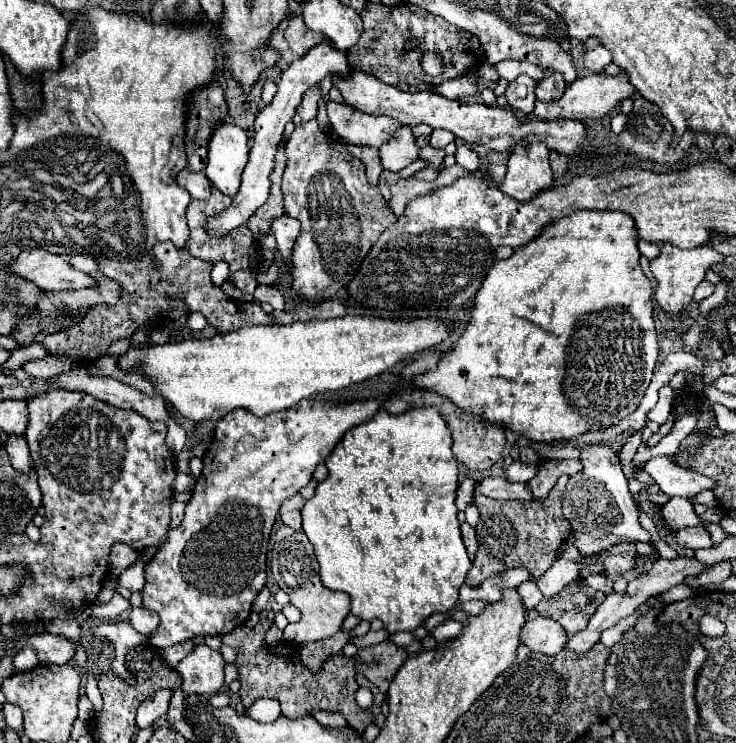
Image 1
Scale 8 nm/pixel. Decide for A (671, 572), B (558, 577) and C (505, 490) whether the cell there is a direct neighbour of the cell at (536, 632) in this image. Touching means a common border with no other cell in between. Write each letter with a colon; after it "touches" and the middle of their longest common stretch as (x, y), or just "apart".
A: touches (566, 643)
B: apart
C: apart

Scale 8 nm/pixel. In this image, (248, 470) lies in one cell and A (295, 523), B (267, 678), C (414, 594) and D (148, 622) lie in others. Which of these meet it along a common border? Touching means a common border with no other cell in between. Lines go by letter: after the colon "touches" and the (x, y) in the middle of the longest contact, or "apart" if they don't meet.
A: touches (284, 501)
B: touches (232, 629)
C: touches (350, 429)
D: touches (156, 614)

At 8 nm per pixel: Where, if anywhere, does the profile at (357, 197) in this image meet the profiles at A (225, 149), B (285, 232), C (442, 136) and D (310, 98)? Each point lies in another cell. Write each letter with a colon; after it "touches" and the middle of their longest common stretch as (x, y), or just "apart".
A: apart
B: touches (296, 239)
C: apart
D: touches (303, 123)

